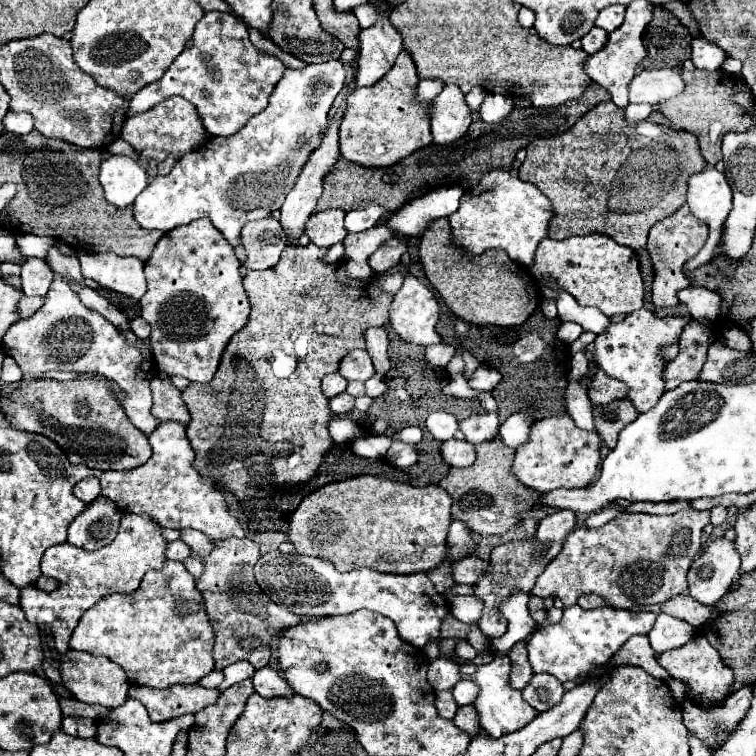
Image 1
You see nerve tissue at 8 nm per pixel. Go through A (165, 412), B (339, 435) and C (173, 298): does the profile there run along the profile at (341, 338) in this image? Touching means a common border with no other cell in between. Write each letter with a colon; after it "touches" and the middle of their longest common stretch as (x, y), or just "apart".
A: touches (186, 407)
B: touches (329, 432)
C: touches (233, 335)

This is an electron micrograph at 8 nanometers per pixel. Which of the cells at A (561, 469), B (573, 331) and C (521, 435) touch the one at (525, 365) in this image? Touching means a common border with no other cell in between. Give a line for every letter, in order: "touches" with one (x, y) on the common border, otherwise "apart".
A: touches (550, 416)
B: touches (558, 336)
C: touches (519, 413)

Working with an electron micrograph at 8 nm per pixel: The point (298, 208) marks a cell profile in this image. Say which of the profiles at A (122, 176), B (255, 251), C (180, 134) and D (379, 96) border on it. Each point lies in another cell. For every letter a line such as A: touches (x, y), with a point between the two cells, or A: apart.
A: touches (303, 164)
B: touches (282, 228)
C: apart
D: touches (338, 136)

